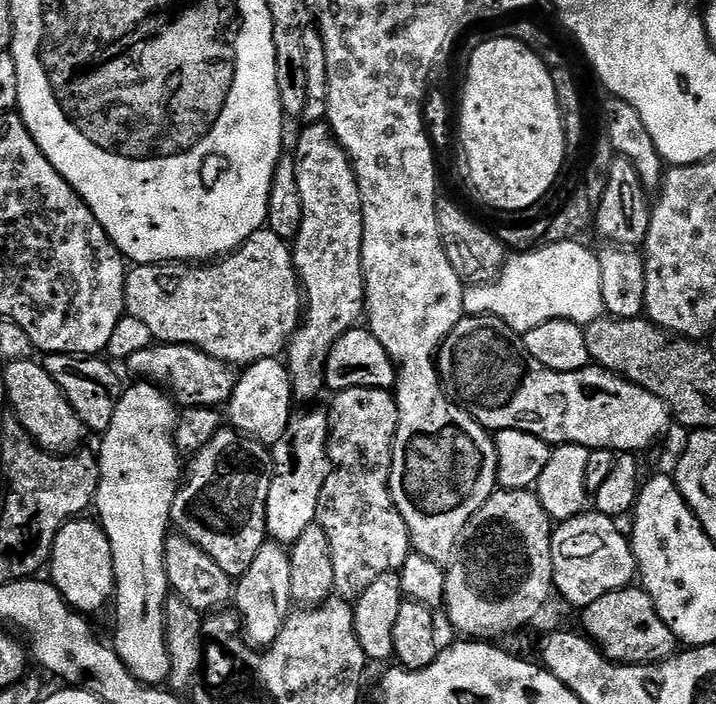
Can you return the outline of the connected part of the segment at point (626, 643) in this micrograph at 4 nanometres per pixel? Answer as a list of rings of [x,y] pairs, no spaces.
[[[629,586],[606,594],[598,598],[598,602],[590,602],[590,606],[583,608],[582,616],[583,635],[615,663],[646,664],[666,660],[677,651],[676,635],[666,626],[666,622],[662,622],[643,587]]]

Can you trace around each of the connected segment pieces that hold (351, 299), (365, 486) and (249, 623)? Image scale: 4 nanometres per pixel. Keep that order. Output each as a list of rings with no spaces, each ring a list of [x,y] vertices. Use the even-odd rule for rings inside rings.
[[[326,122],[318,124],[304,124],[301,127],[300,137],[296,140],[296,152],[294,151],[294,159],[296,162],[296,185],[298,186],[298,198],[302,202],[302,222],[300,229],[296,235],[296,239],[291,241],[292,261],[296,267],[296,272],[300,276],[300,287],[304,293],[304,315],[300,324],[296,327],[296,333],[292,335],[292,339],[288,342],[286,349],[286,363],[289,374],[292,378],[292,395],[297,401],[312,400],[320,391],[325,391],[324,383],[324,367],[328,364],[328,355],[334,346],[334,342],[338,342],[338,338],[342,338],[342,334],[349,332],[351,328],[357,327],[361,323],[362,317],[366,312],[364,303],[364,267],[362,266],[362,234],[364,233],[364,215],[362,214],[362,194],[358,190],[358,182],[354,174],[354,166],[352,159],[346,154],[346,150],[338,142],[338,138],[333,134],[332,127]]]
[[[351,388],[331,397],[328,414],[328,462],[330,471],[318,498],[316,523],[322,526],[330,542],[330,559],[334,562],[334,592],[337,597],[355,602],[371,584],[387,572],[399,573],[409,552],[412,539],[402,514],[396,509],[390,490],[392,447],[398,430],[396,397],[387,388]]]
[[[265,542],[258,550],[258,554],[254,554],[254,562],[250,562],[250,570],[246,570],[246,574],[242,574],[234,584],[234,608],[242,621],[243,635],[245,637],[248,635],[253,640],[251,641],[253,645],[273,644],[282,626],[288,621],[293,604],[290,594],[288,548],[275,542]]]

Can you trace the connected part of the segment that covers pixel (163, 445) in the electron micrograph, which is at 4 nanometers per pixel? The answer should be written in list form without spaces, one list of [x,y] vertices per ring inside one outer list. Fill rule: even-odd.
[[[136,382],[133,388],[125,387],[120,394],[118,410],[110,426],[102,433],[104,440],[98,447],[100,461],[100,485],[96,491],[94,512],[110,538],[110,550],[114,558],[116,579],[116,640],[114,647],[122,662],[144,684],[160,686],[170,674],[170,654],[164,633],[164,604],[168,601],[170,589],[164,565],[164,541],[170,535],[172,503],[182,480],[181,453],[176,451],[176,425],[178,408],[173,397],[165,389],[151,382]]]

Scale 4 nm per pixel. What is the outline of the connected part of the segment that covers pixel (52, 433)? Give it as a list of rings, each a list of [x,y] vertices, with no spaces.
[[[10,360],[3,365],[4,367],[4,392],[8,395],[8,400],[12,403],[15,419],[19,420],[20,425],[28,432],[28,437],[32,439],[32,443],[37,444],[43,452],[51,452],[53,454],[72,454],[81,447],[80,444],[86,437],[86,429],[84,423],[78,418],[78,414],[74,414],[74,410],[70,406],[70,402],[66,402],[66,398],[62,394],[62,390],[58,390],[58,386],[54,382],[54,378],[50,378],[50,374],[44,369],[43,363],[31,360]]]

